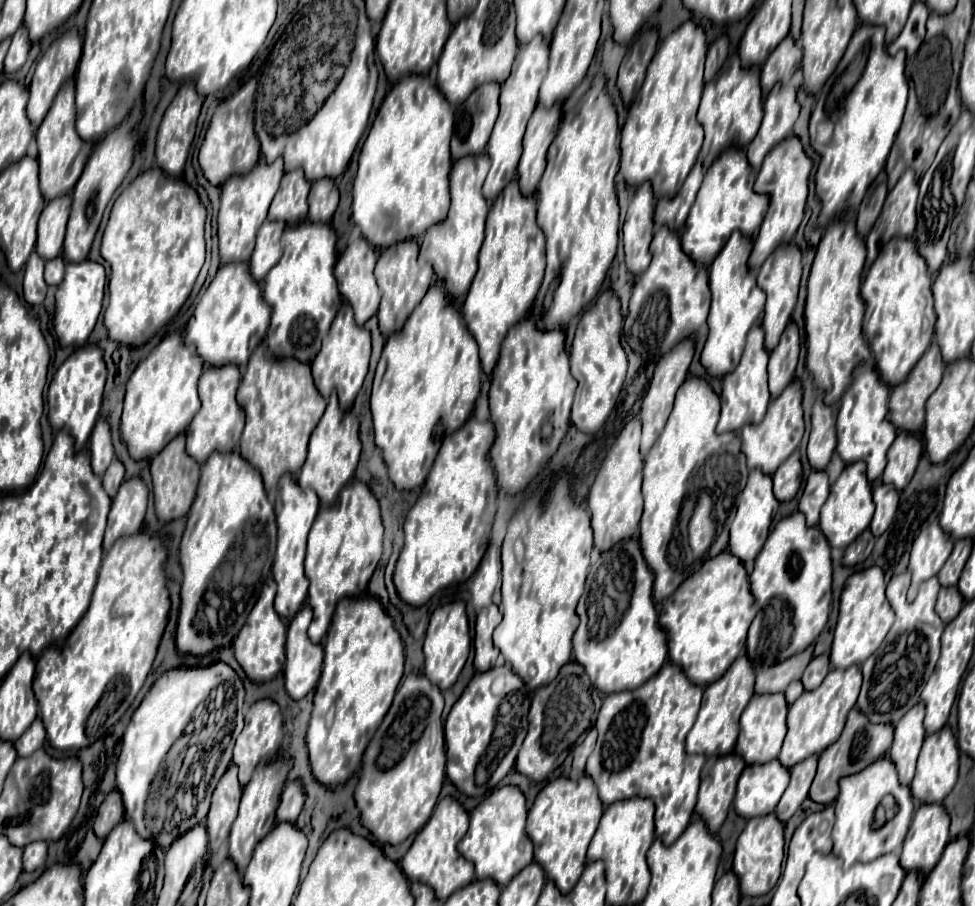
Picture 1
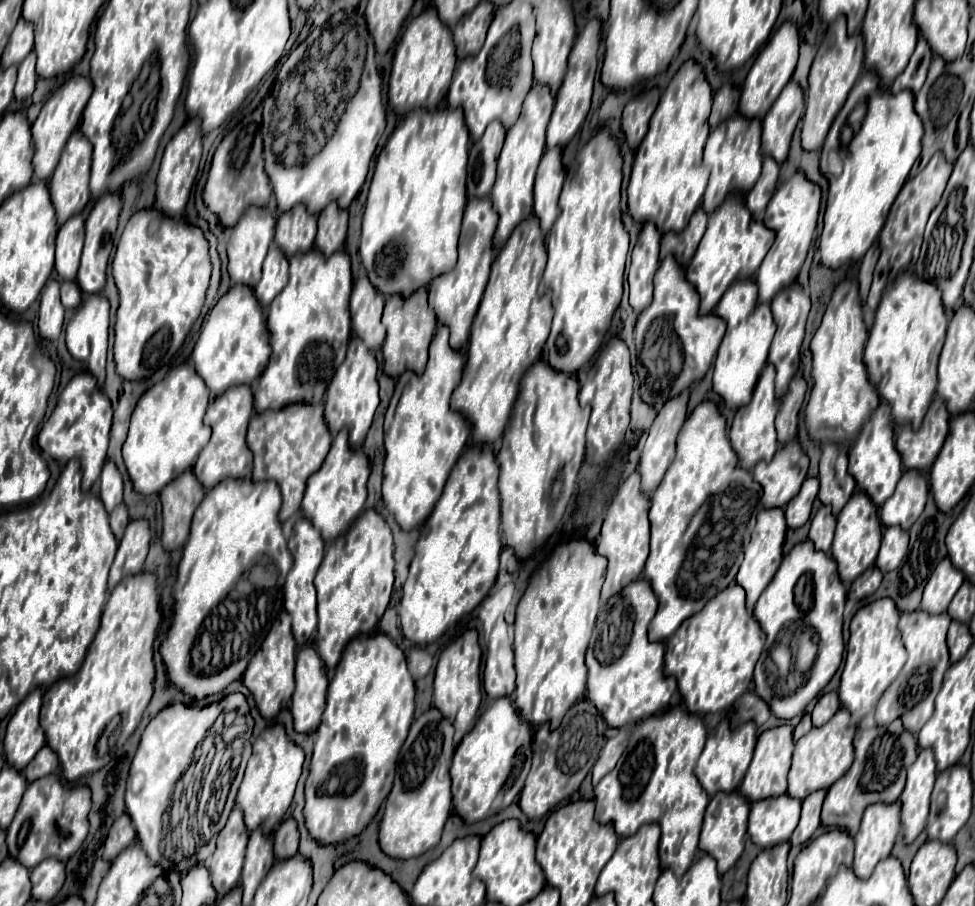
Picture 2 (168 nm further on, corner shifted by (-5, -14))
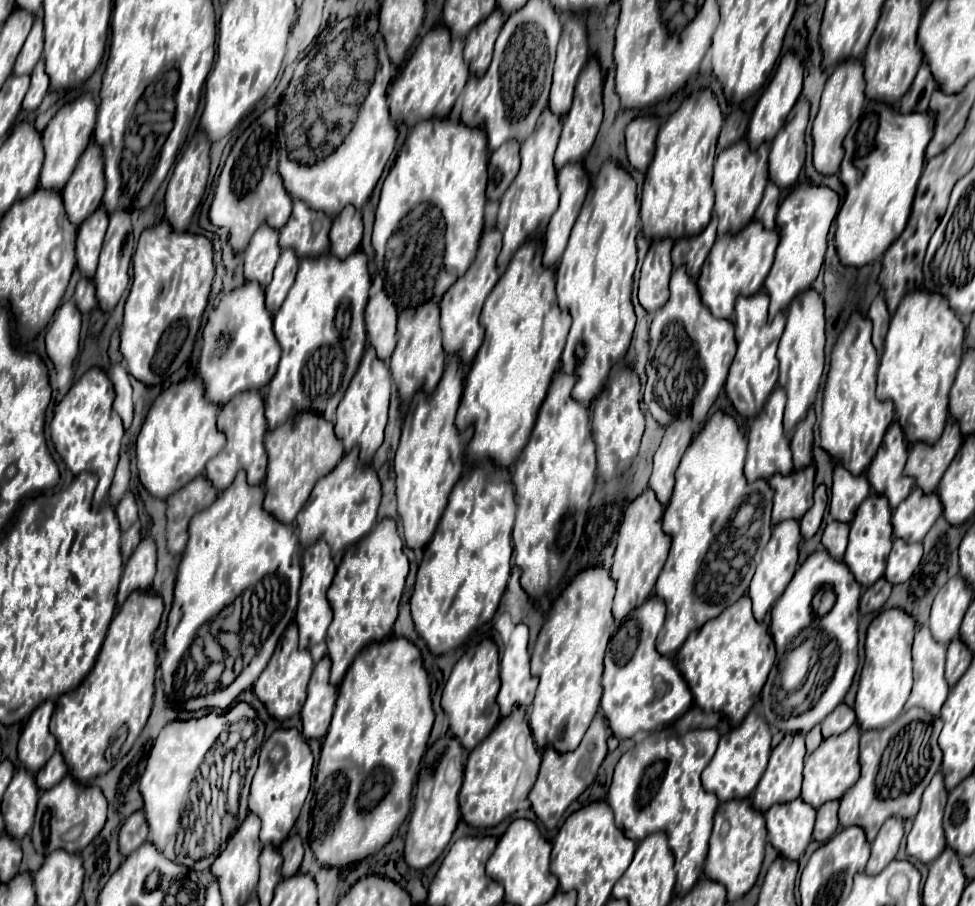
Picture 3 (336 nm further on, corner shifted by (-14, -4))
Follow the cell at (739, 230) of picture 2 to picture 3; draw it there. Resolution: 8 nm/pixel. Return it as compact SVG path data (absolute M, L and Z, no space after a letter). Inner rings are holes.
M756 218L736 234L726 232L724 236L718 236L698 278L698 290L702 302L704 306L710 308L712 316L732 318L736 296L740 294L750 296L762 288L764 278L768 276L770 266L774 262L774 252L778 248L778 242L780 242L780 234L776 230L766 230L762 222Z

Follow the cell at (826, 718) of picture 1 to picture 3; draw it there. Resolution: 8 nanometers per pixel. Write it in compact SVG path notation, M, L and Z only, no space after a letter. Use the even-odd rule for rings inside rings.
M852 724L846 732L838 736L828 736L820 742L820 746L806 756L804 760L804 782L800 798L810 806L818 808L828 800L840 800L840 796L860 778L860 760L858 760L858 740L860 728Z

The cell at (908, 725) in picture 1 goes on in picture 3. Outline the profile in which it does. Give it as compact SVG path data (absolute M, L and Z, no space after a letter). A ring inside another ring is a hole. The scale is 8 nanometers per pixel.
M938 770L922 794L920 810L908 834L908 854L930 864L946 846L942 830L942 814L946 804L946 788Z

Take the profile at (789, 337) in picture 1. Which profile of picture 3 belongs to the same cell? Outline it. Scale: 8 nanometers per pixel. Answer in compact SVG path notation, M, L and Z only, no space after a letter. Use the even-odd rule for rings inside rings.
M808 410L806 418L800 420L794 428L794 434L790 438L792 446L792 458L794 458L794 468L804 468L812 462L812 440L814 440L814 410Z

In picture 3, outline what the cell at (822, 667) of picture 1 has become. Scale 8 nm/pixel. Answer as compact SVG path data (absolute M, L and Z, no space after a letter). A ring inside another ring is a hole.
M842 702L834 708L834 712L830 712L826 716L826 720L822 722L822 736L832 736L832 734L840 734L844 730L848 730L852 724L856 722L856 714L854 710Z

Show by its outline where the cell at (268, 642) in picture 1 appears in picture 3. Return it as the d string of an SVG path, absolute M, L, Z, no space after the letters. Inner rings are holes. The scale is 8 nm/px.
M290 622L286 632L282 634L268 666L264 668L264 672L258 676L258 680L254 682L252 690L254 694L266 704L268 712L276 718L276 720L286 720L294 714L298 714L302 710L302 704L306 700L306 684L310 680L314 662L312 656L306 648L298 646L298 628L296 622Z

